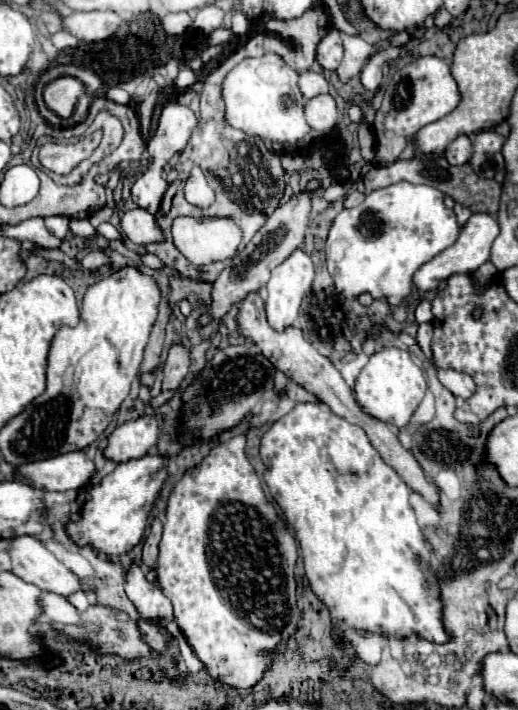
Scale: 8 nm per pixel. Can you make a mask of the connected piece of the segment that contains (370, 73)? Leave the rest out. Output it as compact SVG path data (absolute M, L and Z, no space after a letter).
M388 46L388 48L380 48L370 60L368 64L362 68L362 84L366 90L376 92L380 82L382 82L382 68L388 60L396 60L400 56L402 46Z

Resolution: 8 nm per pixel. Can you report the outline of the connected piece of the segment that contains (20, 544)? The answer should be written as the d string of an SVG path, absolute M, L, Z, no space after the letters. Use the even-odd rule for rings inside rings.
M14 534L10 540L12 544L8 544L8 554L16 576L40 590L50 590L62 596L82 590L78 576L72 574L52 552L48 552L40 540L28 534Z

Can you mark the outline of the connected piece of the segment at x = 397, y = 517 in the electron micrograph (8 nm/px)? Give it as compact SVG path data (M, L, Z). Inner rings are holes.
M300 402L296 404L286 416L282 416L280 420L276 420L268 432L264 432L262 440L260 440L260 458L266 464L264 470L264 482L272 494L272 498L278 502L278 506L282 508L288 524L292 524L302 556L304 556L304 568L306 568L306 578L310 580L310 586L314 590L314 594L328 606L330 616L332 616L332 626L334 626L334 638L340 642L342 640L342 632L346 628L360 628L364 632L374 632L374 634L382 634L386 632L386 636L390 638L402 638L402 636L420 636L426 638L430 642L448 642L450 636L444 630L442 624L442 604L438 600L438 582L436 576L426 568L428 564L428 546L426 546L426 538L424 538L424 528L418 524L416 514L408 502L410 496L410 488L402 482L402 478L380 458L380 454L376 452L376 448L370 444L370 440L366 438L364 430L356 424L346 422L344 418L336 416L332 410L328 410L326 406L320 404L310 404L310 402Z

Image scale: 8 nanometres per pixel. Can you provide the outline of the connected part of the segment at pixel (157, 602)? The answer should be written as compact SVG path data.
M130 564L126 570L126 594L136 604L142 620L160 618L160 626L164 628L164 622L172 622L172 604L162 594L156 582L148 582L144 568L140 564Z

